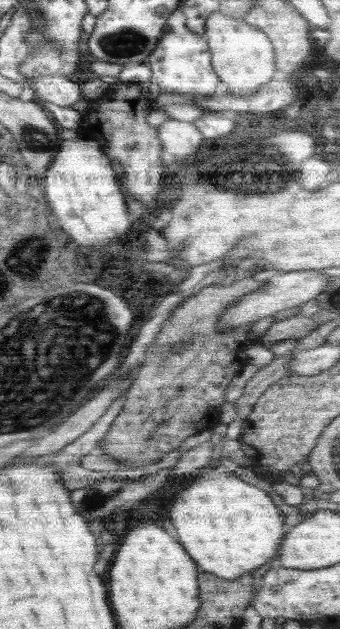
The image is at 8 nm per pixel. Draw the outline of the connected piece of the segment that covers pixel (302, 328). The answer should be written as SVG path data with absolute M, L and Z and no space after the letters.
M297 314L291 318L274 322L264 334L261 344L269 348L270 344L277 340L296 339L298 341L308 336L317 326L314 317Z

